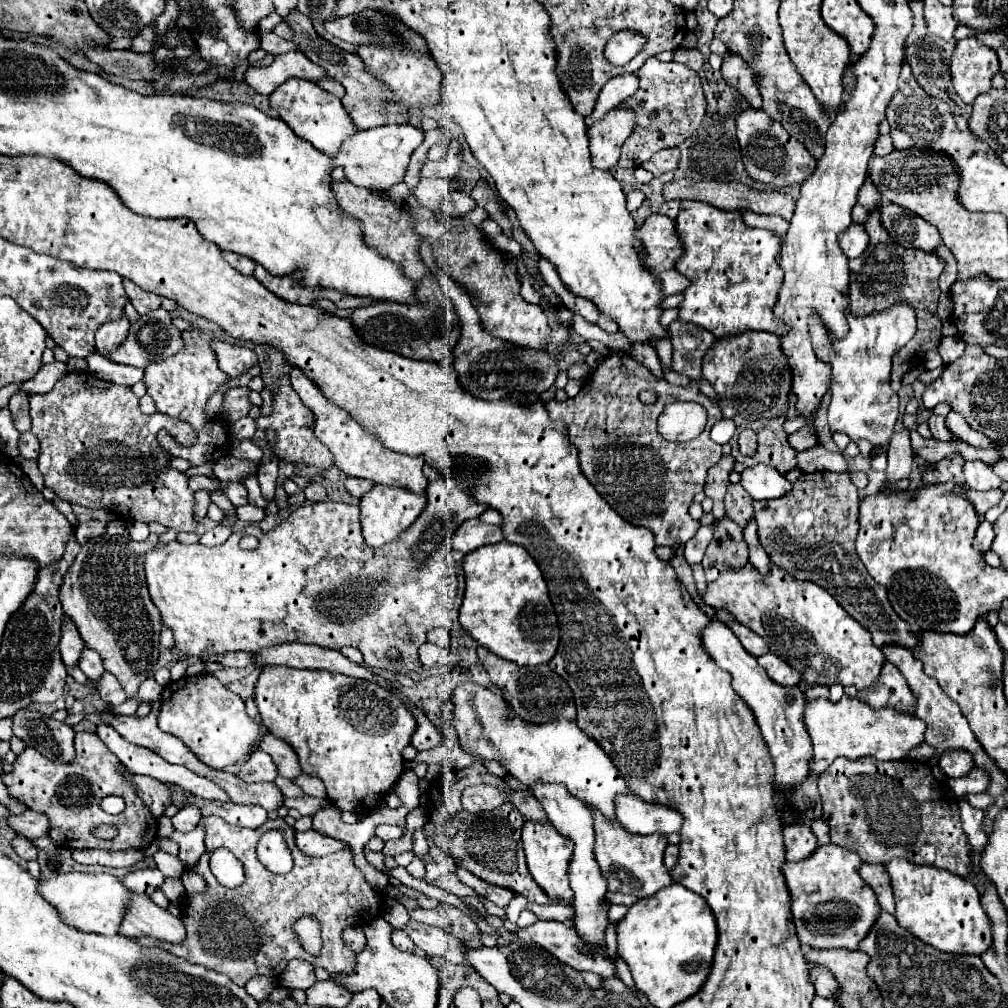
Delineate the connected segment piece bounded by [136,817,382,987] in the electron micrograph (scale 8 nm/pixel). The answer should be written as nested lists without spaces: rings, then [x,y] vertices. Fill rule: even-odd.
[[[204,817],[202,823],[206,825],[206,851],[192,871],[206,881],[206,891],[190,893],[182,903],[186,939],[180,945],[164,945],[164,941],[152,941],[152,937],[140,937],[136,943],[144,947],[162,947],[172,955],[180,955],[188,963],[196,963],[230,977],[240,987],[258,975],[280,977],[292,959],[310,961],[314,967],[324,967],[330,975],[352,973],[356,961],[354,953],[342,945],[342,929],[348,925],[366,925],[370,919],[376,919],[382,905],[382,897],[354,867],[352,853],[344,849],[326,857],[306,857],[294,843],[294,829],[280,817],[266,821],[258,829],[230,825],[220,817]],[[270,829],[282,829],[284,841],[292,853],[294,867],[286,875],[274,875],[258,863],[258,839]],[[216,849],[232,851],[244,865],[246,879],[240,887],[226,889],[210,873],[208,861],[210,853]],[[302,915],[314,915],[322,925],[324,947],[320,957],[308,955],[292,931],[292,923]]]

